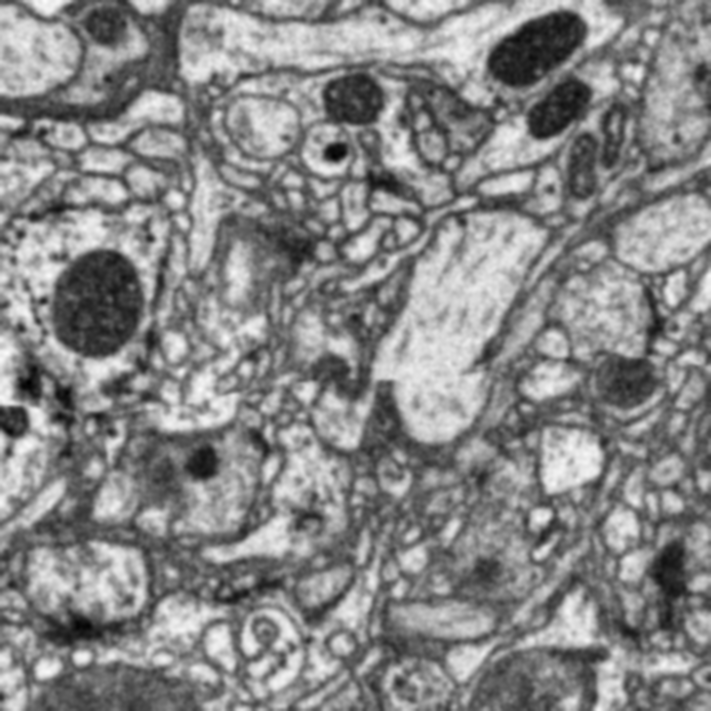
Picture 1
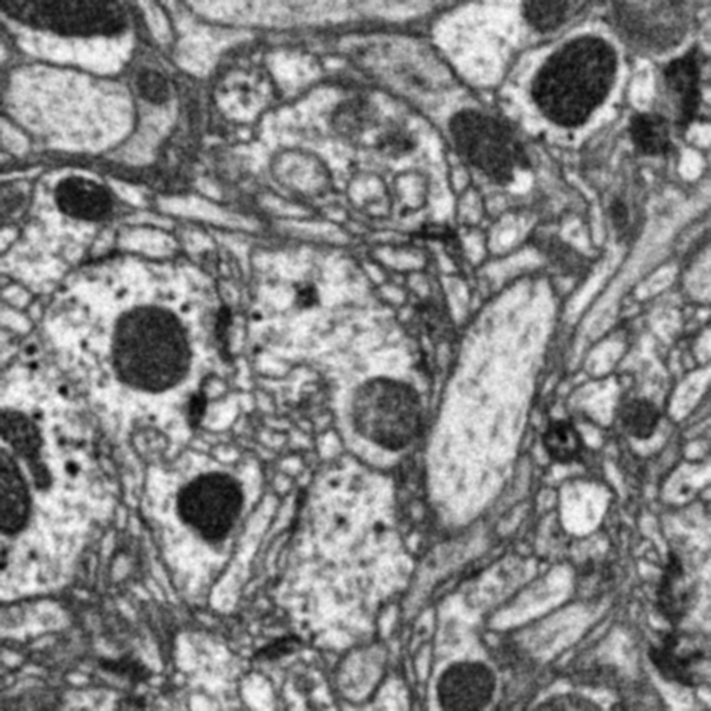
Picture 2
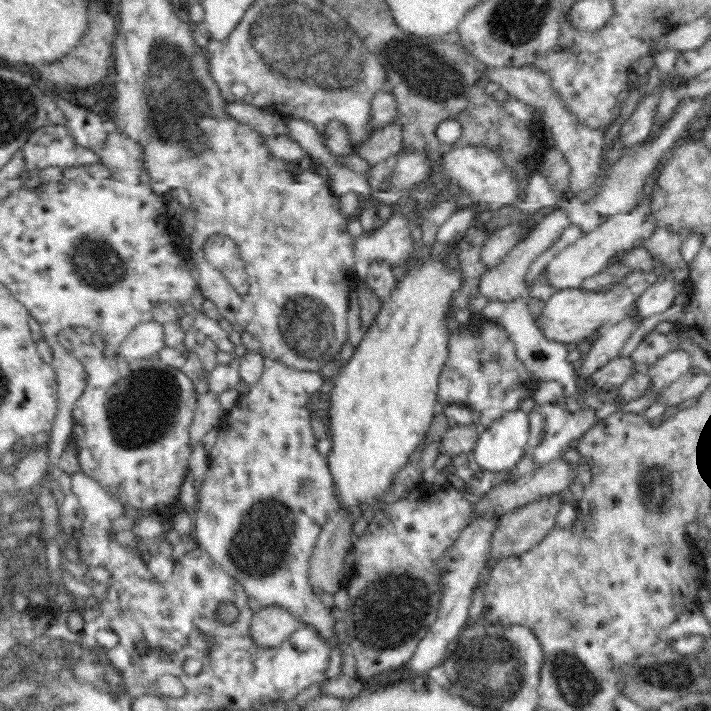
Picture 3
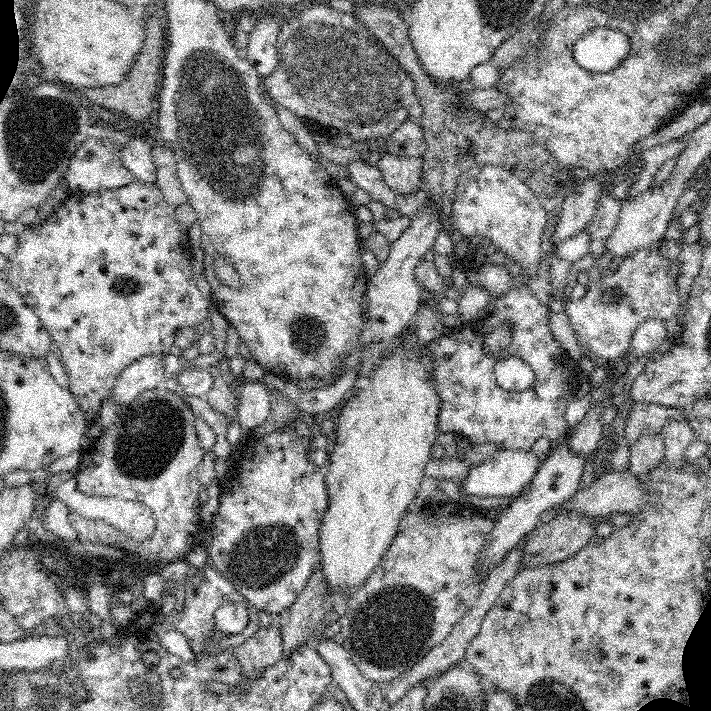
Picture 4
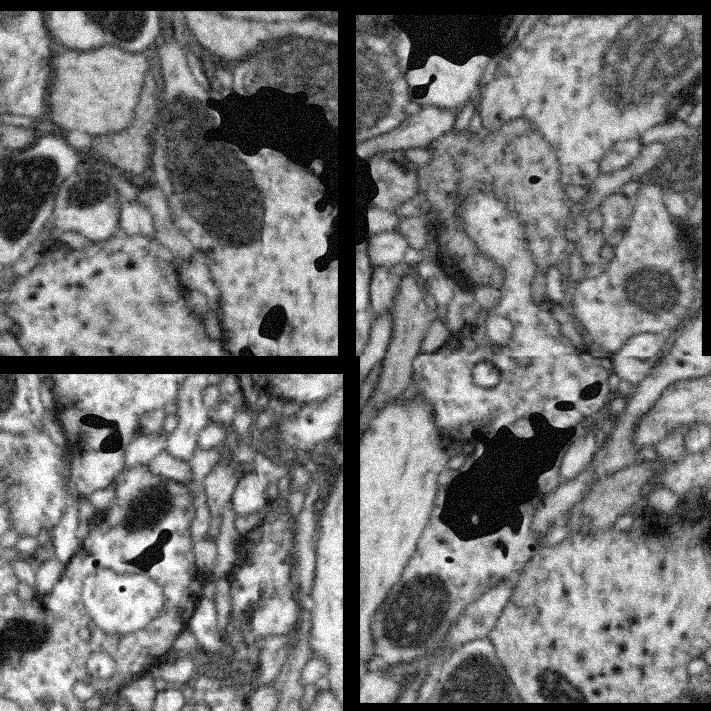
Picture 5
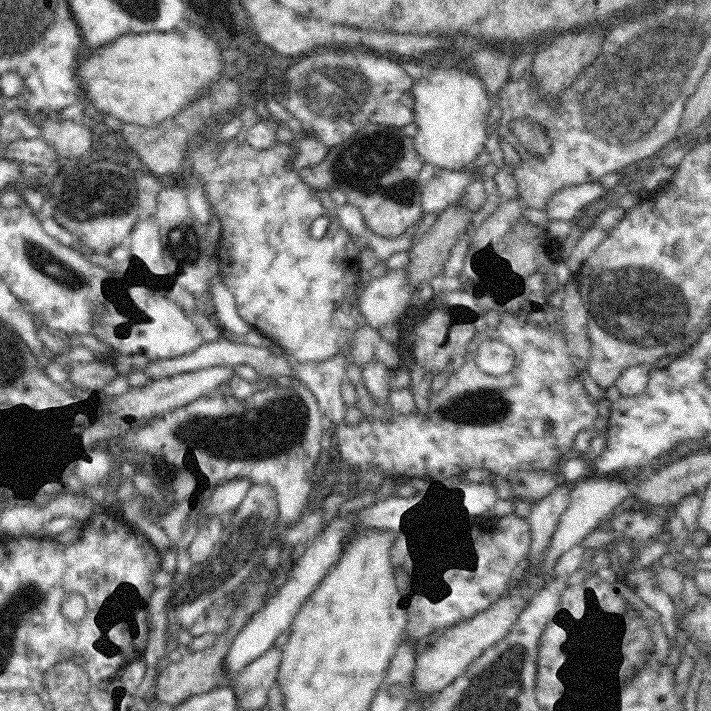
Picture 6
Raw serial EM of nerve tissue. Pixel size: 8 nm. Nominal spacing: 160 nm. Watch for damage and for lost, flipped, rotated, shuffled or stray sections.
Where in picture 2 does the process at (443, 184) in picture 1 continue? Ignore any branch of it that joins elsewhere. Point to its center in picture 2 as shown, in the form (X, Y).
(355, 127)

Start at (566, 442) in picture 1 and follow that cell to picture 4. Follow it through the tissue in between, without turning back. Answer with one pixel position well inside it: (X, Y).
(508, 474)

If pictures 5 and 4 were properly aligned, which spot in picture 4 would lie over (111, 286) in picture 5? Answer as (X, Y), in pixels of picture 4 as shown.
(124, 248)

